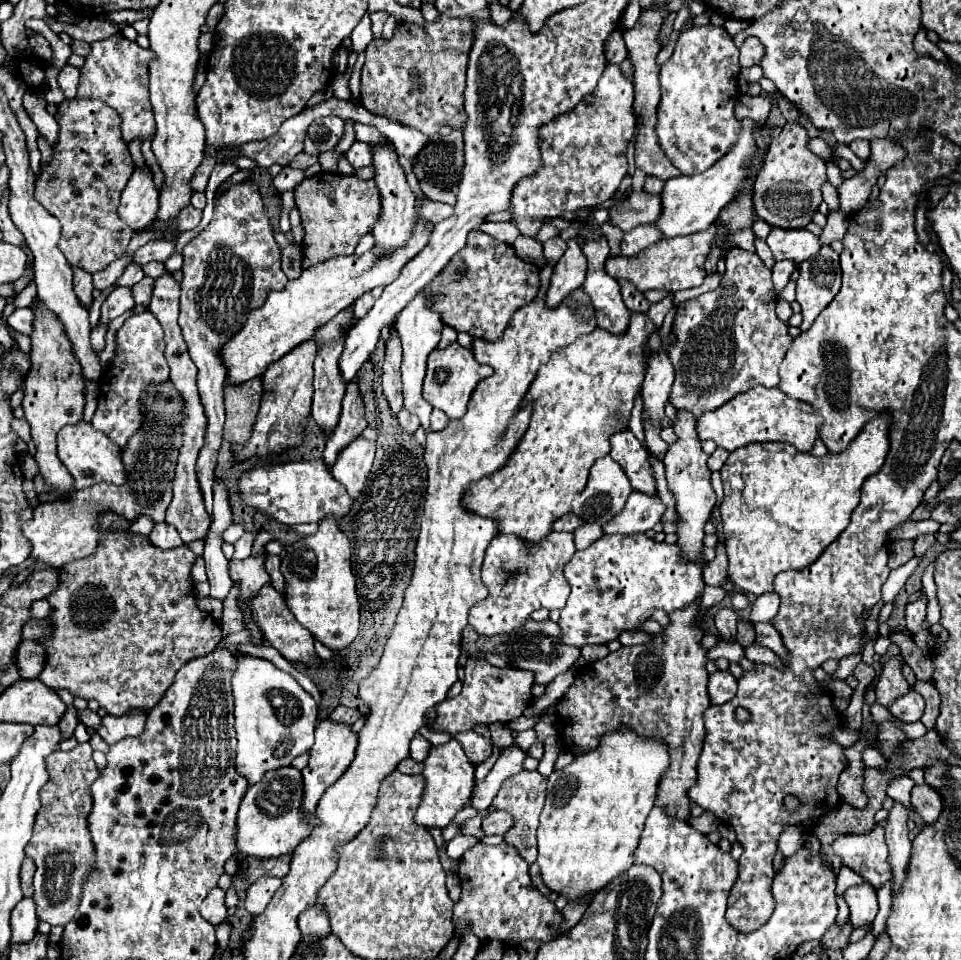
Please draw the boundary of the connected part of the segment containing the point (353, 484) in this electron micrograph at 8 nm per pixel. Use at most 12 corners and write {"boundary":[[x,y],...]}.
{"boundary":[[355,438],[339,452],[331,474],[353,500],[375,460],[375,442]]}

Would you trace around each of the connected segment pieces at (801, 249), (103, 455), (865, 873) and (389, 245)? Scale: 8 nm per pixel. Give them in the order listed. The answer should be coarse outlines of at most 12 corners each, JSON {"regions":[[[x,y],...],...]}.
{"regions":[[[771,228],[767,246],[775,260],[797,264],[821,248],[805,228]],[[91,422],[57,434],[75,488],[125,484],[121,448]],[[883,826],[831,848],[869,884],[891,880]],[[373,148],[381,218],[373,252],[403,248],[415,230],[415,194],[395,148]]]}

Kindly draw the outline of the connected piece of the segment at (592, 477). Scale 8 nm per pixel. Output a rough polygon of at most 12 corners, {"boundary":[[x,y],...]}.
{"boundary":[[611,456],[591,468],[571,512],[603,526],[631,490]]}

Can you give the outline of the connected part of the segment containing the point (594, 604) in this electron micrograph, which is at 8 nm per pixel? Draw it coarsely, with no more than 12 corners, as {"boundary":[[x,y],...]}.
{"boundary":[[605,534],[565,566],[569,646],[639,630],[703,594],[701,564]]}

